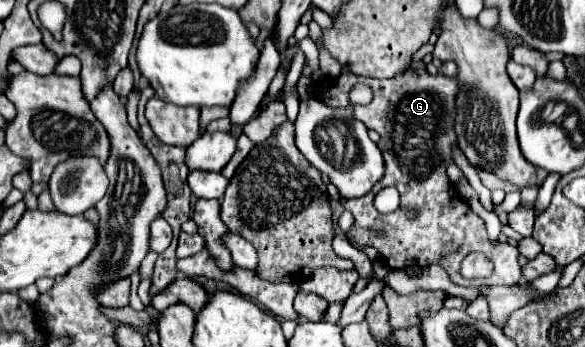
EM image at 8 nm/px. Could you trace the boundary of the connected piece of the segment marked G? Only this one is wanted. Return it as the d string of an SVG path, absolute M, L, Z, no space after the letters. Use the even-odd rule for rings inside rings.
M421 64L409 68L401 78L393 80L361 78L347 70L341 70L341 76L335 84L325 82L321 86L325 104L347 106L349 92L359 82L371 86L373 100L367 106L353 106L353 116L381 136L379 148L385 158L385 174L381 182L375 184L375 188L395 186L401 194L401 206L391 214L377 212L373 208L373 190L357 200L347 200L345 210L349 210L355 218L353 228L347 232L351 244L357 248L367 244L375 246L391 270L403 270L407 266L425 268L431 264L439 264L447 270L449 278L461 286L511 286L513 282L519 282L521 266L517 264L519 252L515 250L515 246L507 246L501 242L491 246L485 222L467 206L467 202L455 196L445 172L447 162L451 160L451 144L455 142L453 120L457 80L443 74L431 76ZM469 252L483 252L495 264L495 270L489 278L467 280L459 274L459 264Z

